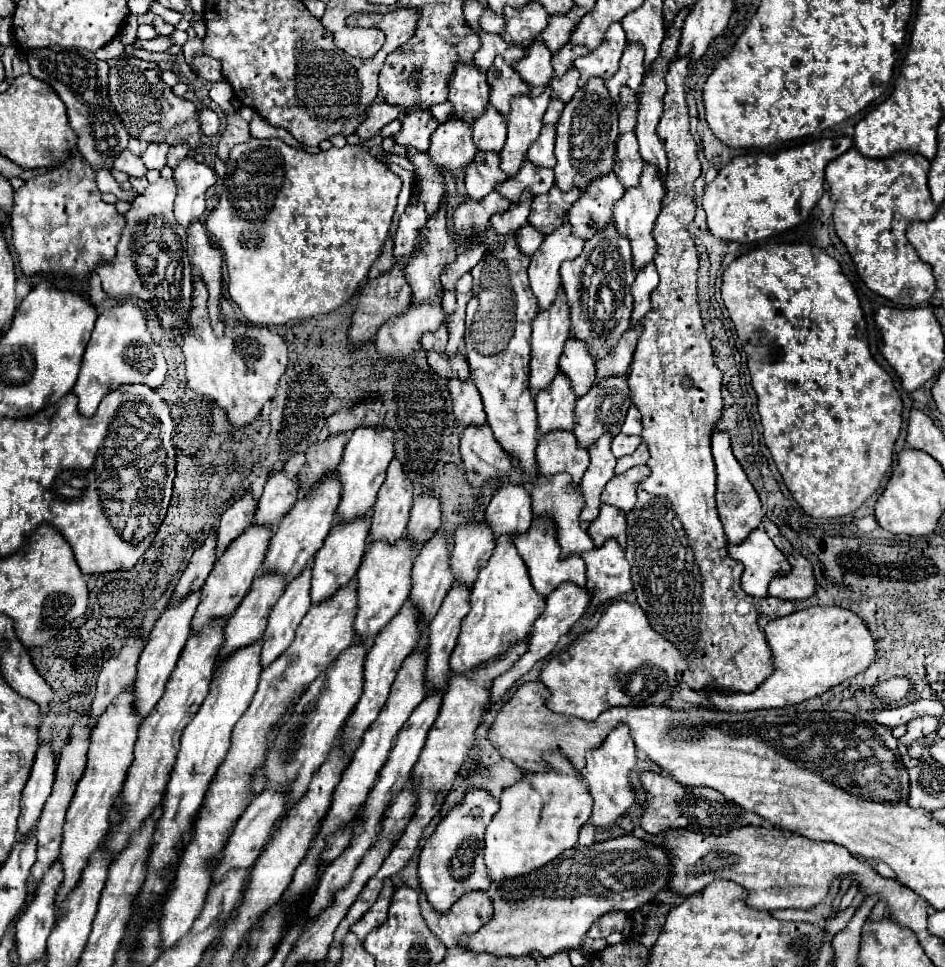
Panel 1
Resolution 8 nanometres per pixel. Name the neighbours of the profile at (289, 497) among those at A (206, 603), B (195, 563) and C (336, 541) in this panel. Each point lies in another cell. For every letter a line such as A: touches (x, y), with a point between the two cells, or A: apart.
A: touches (263, 525)
B: apart
C: apart

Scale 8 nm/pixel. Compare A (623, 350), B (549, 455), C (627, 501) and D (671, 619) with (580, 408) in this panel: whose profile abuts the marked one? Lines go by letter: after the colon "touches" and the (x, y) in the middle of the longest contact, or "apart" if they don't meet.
A: touches (611, 376)
B: touches (577, 440)
C: apart
D: touches (629, 389)

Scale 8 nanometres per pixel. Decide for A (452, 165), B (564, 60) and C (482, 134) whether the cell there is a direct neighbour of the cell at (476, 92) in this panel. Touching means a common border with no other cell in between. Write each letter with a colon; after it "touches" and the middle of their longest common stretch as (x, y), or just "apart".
A: touches (461, 118)
B: apart
C: touches (480, 114)

